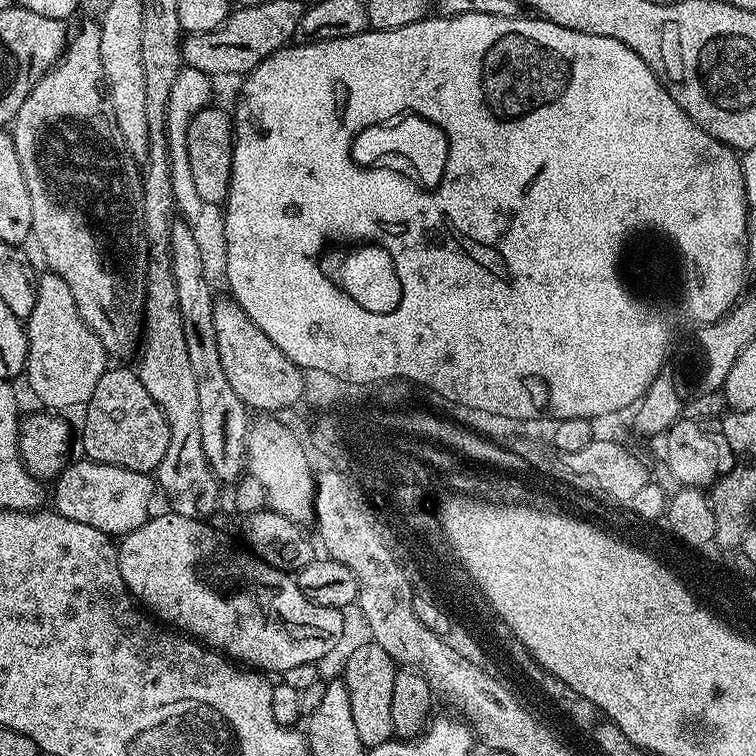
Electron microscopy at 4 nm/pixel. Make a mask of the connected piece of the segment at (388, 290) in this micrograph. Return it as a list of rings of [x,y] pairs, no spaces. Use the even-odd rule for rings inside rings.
[[[368,240],[368,248],[356,248],[356,241],[351,244],[356,256],[348,256],[348,260],[340,260],[340,252],[348,252],[348,246],[329,242],[322,250],[316,251],[316,268],[320,268],[320,276],[330,278],[332,288],[348,300],[348,304],[356,304],[364,316],[392,316],[392,312],[400,312],[400,304],[404,304],[404,280],[392,272],[392,268],[384,268],[380,260],[376,260],[376,248]]]

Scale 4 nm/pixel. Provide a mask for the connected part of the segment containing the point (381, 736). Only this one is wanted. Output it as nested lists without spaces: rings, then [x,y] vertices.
[[[371,642],[358,645],[344,664],[342,679],[344,685],[350,690],[350,711],[354,713],[354,726],[358,729],[358,738],[362,738],[365,749],[393,739],[390,697],[394,694],[396,671],[398,665],[390,658],[390,654],[386,654],[382,646]]]

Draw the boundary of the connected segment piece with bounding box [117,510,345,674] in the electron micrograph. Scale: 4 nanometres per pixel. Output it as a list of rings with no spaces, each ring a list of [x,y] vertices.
[[[164,510],[161,516],[152,514],[148,520],[138,529],[123,535],[117,545],[119,554],[119,569],[122,571],[123,581],[126,582],[128,591],[136,597],[137,601],[149,612],[157,621],[179,630],[183,635],[225,655],[233,662],[239,662],[252,670],[259,670],[264,674],[283,674],[286,670],[291,670],[293,666],[303,664],[316,664],[323,656],[328,656],[340,644],[340,639],[344,636],[344,616],[345,613],[339,608],[330,606],[318,606],[318,602],[310,602],[306,594],[296,584],[295,579],[289,573],[278,570],[266,562],[257,560],[255,556],[247,551],[239,552],[236,548],[228,545],[228,540],[216,528],[211,528],[211,523],[194,518],[182,518],[182,514],[171,510]]]

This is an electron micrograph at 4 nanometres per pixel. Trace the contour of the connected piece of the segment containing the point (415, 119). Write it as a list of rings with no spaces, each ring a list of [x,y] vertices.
[[[405,114],[395,122],[386,124],[375,124],[362,134],[358,134],[352,143],[352,161],[365,166],[380,166],[391,156],[397,156],[400,160],[405,160],[412,167],[411,175],[423,187],[431,190],[442,182],[446,162],[448,161],[448,139],[444,131],[434,122],[415,114]]]

